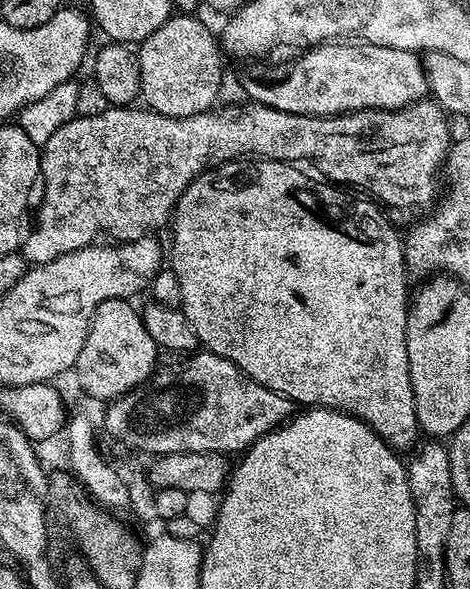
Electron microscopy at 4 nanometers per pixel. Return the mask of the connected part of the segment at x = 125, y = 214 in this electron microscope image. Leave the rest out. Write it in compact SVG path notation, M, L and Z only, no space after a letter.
M430 98L403 108L365 108L362 112L343 112L341 116L288 114L257 102L246 102L243 108L216 111L182 119L162 116L145 106L111 106L104 110L104 114L77 115L60 126L60 130L56 130L56 134L52 134L52 138L40 148L42 205L38 208L34 229L25 233L20 244L27 265L52 262L52 258L87 248L99 238L125 242L149 236L155 231L153 228L171 219L182 191L200 173L243 158L311 164L319 177L373 198L399 225L406 226L419 219L435 203L438 180L440 184L440 173L452 143L447 113Z

